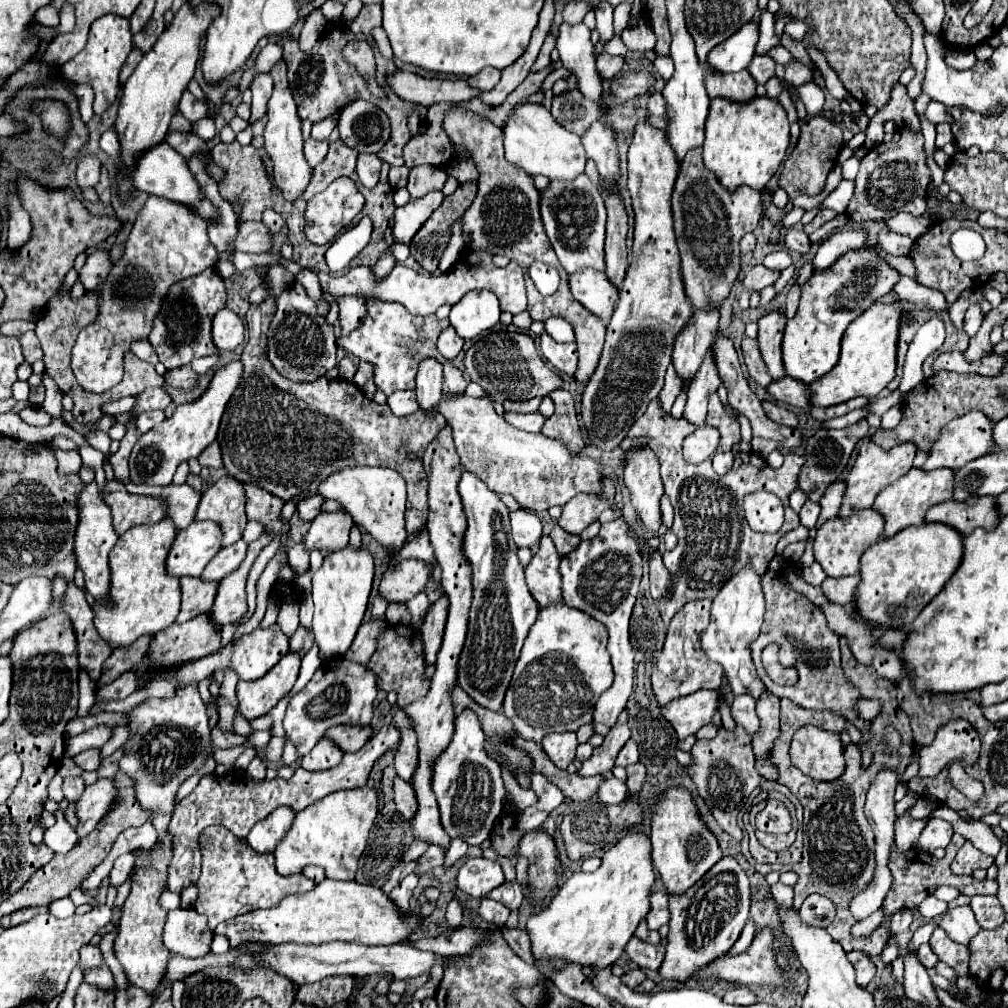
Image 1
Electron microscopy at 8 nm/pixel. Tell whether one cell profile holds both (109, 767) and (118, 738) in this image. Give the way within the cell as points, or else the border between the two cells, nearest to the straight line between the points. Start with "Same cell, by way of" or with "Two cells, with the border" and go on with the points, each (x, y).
Two cells, with the border (100, 765), (108, 756), (110, 756), (110, 754), (113, 754), (118, 748), (121, 748), (124, 745)

